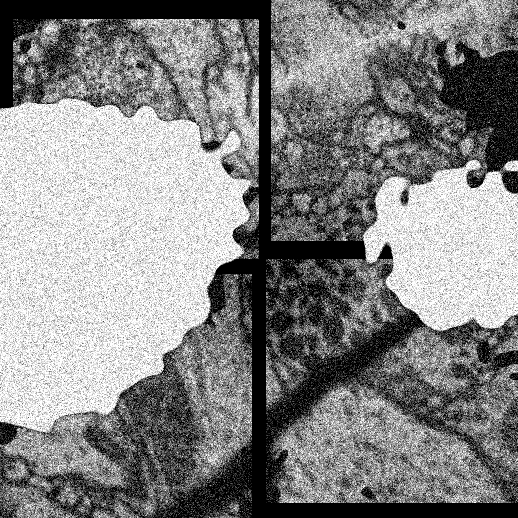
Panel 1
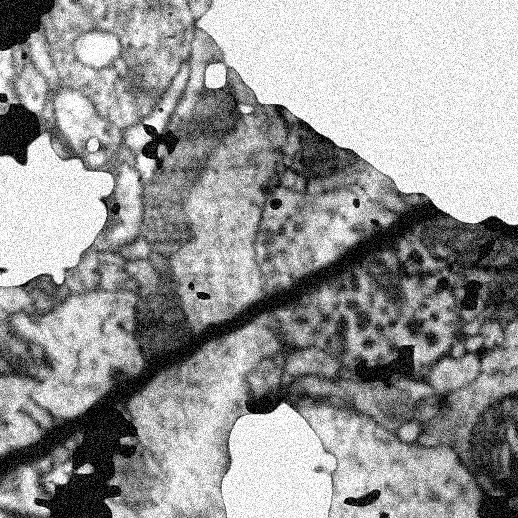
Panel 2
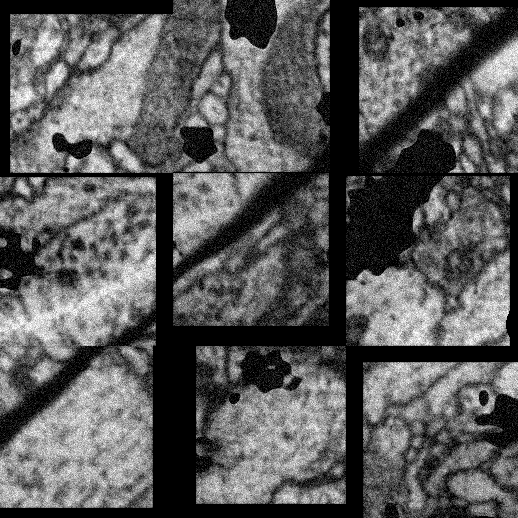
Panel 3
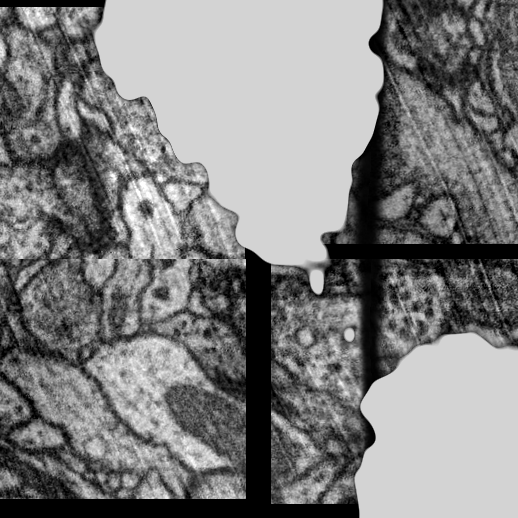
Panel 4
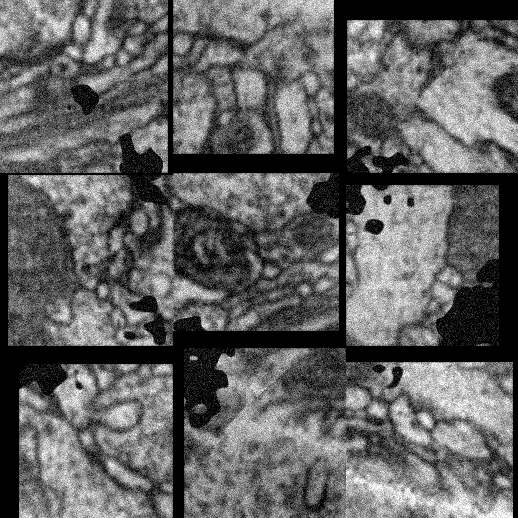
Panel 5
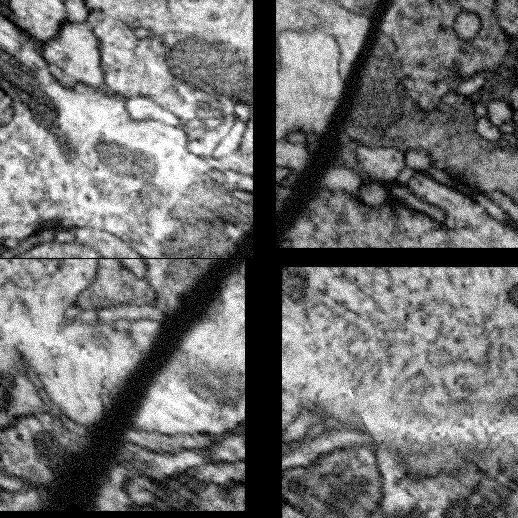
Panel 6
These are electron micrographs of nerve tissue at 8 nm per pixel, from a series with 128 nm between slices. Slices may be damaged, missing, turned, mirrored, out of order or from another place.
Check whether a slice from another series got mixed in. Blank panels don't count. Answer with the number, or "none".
none

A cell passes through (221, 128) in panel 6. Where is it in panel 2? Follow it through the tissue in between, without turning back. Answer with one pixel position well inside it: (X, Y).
(145, 9)

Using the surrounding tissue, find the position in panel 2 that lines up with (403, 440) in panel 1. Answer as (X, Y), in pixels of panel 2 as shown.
(384, 452)

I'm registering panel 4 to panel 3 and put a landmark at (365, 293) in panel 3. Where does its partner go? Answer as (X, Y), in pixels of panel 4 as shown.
(151, 351)

